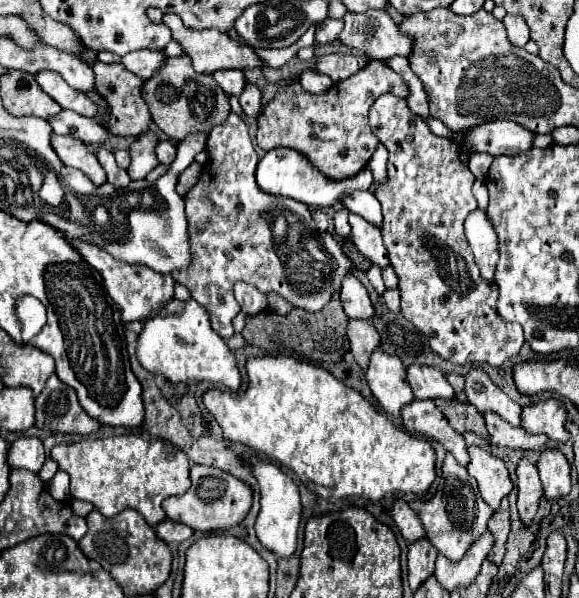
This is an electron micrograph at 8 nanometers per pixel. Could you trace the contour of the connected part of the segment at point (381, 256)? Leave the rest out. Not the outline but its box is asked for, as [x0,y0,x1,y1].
[348,213,390,269]

